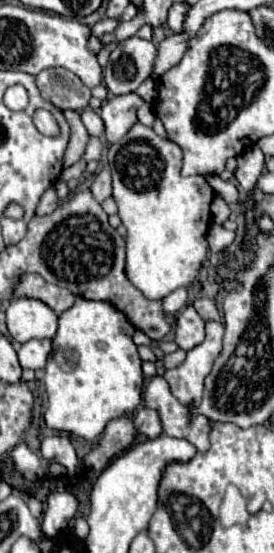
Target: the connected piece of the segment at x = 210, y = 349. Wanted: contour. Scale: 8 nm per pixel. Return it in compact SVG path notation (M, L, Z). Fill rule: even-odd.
M208 321L206 339L188 351L188 357L182 365L168 369L164 373L164 379L168 381L172 395L180 403L186 403L188 407L200 405L204 379L208 377L216 357L222 351L222 335L224 335L224 325L216 321Z

